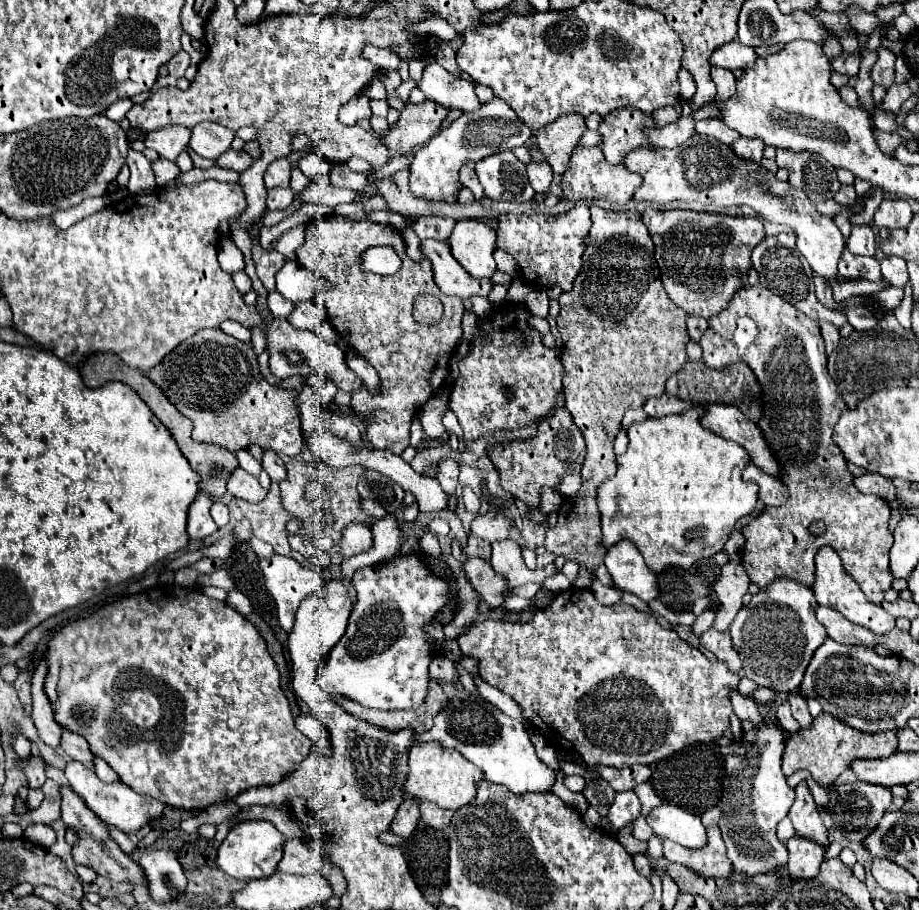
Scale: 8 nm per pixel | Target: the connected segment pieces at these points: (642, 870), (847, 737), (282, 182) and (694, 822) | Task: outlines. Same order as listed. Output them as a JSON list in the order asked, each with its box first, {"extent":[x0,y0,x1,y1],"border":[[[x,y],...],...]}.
[{"extent":[633,854,652,878],"border":[[[642,854],[633,856],[634,865],[640,875],[649,878],[652,873],[652,869],[649,860]]]},{"extent":[783,713,897,807],"border":[[[821,713],[819,717],[813,719],[813,723],[807,729],[801,729],[801,733],[791,735],[791,739],[785,743],[783,773],[785,775],[794,773],[786,778],[788,785],[792,788],[795,788],[801,781],[806,781],[817,806],[826,807],[830,798],[823,787],[831,785],[843,771],[847,771],[847,767],[853,759],[879,759],[879,757],[889,757],[895,751],[897,751],[897,731],[895,729],[877,731],[877,733],[861,733],[859,729],[853,729],[853,727],[845,725],[843,721],[837,721],[837,717],[833,717],[829,713]]]},{"extent":[265,159,291,187],"border":[[[287,159],[273,161],[265,171],[265,187],[289,187],[291,181],[291,163]]]},{"extent":[647,803,707,849],"border":[[[663,803],[647,815],[647,823],[653,829],[655,835],[667,837],[683,847],[699,849],[707,843],[705,827],[701,825],[701,819],[681,807]]]}]

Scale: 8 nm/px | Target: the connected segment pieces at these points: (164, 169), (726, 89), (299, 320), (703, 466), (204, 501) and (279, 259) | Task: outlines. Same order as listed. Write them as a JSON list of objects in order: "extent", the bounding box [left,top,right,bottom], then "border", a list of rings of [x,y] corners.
[{"extent":[151,157,179,187],"border":[[[159,157],[157,161],[153,161],[151,165],[153,165],[153,173],[155,173],[155,179],[157,179],[157,185],[159,185],[159,187],[165,187],[165,185],[173,183],[175,177],[179,175],[177,165],[171,163],[171,161],[165,161],[165,159],[161,159],[161,157]]]},{"extent":[711,67,735,101],"border":[[[711,67],[711,77],[717,85],[717,101],[725,101],[735,93],[735,75],[723,67]]]},{"extent":[287,301,327,330],"border":[[[303,301],[297,303],[293,313],[287,317],[287,321],[295,327],[295,329],[310,330],[314,329],[327,319],[325,307],[319,301]]]},{"extent":[597,409,759,573],"border":[[[687,409],[679,415],[661,419],[645,419],[633,423],[627,431],[629,447],[625,455],[617,457],[617,473],[599,485],[597,505],[601,511],[601,545],[611,547],[619,539],[629,539],[641,551],[647,567],[661,573],[669,565],[689,569],[695,561],[713,557],[731,537],[735,523],[755,509],[759,499],[757,485],[745,485],[741,479],[743,469],[751,463],[749,453],[733,441],[717,437],[711,429],[701,425],[703,409]]]},{"extent":[187,493,217,539],"border":[[[207,493],[197,495],[197,499],[191,503],[189,519],[187,519],[187,533],[191,539],[203,539],[217,531],[217,525],[209,513],[211,505],[213,505],[213,499]]]},{"extent":[253,245,285,291],"border":[[[253,245],[253,261],[263,287],[267,291],[275,291],[275,273],[285,265],[285,257],[277,251],[265,251],[259,245]]]}]

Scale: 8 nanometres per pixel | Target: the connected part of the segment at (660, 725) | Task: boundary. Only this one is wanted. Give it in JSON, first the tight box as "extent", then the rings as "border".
{"extent":[457,589,741,767],"border":[[[567,589],[567,591],[559,593],[549,607],[539,609],[533,615],[533,619],[527,623],[491,621],[491,619],[473,623],[457,639],[457,643],[459,643],[459,649],[463,651],[463,655],[473,655],[479,659],[481,677],[489,685],[493,685],[501,693],[513,697],[523,707],[523,715],[533,727],[537,727],[557,747],[579,751],[587,765],[607,765],[607,767],[629,767],[629,765],[637,765],[637,763],[649,765],[653,761],[661,761],[661,759],[677,753],[677,749],[681,749],[683,745],[693,745],[699,741],[717,741],[729,729],[729,715],[733,713],[729,693],[735,691],[741,681],[739,673],[733,673],[731,669],[727,669],[727,663],[707,659],[697,647],[683,641],[673,629],[661,627],[649,613],[641,613],[627,603],[615,603],[611,607],[605,607],[605,605],[597,603],[593,593],[587,589]]]}

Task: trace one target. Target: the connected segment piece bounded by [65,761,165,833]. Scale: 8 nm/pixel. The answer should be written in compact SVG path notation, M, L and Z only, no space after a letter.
M71 761L67 767L65 767L65 777L69 779L69 785L75 793L79 793L87 807L97 813L99 819L119 827L123 833L133 833L137 829L141 829L143 825L147 825L151 819L157 819L161 817L165 805L159 801L155 801L153 797L145 797L145 795L139 795L135 793L133 789L129 789L125 783L117 781L117 783L103 783L93 769L85 769L85 765L81 765L79 761Z

